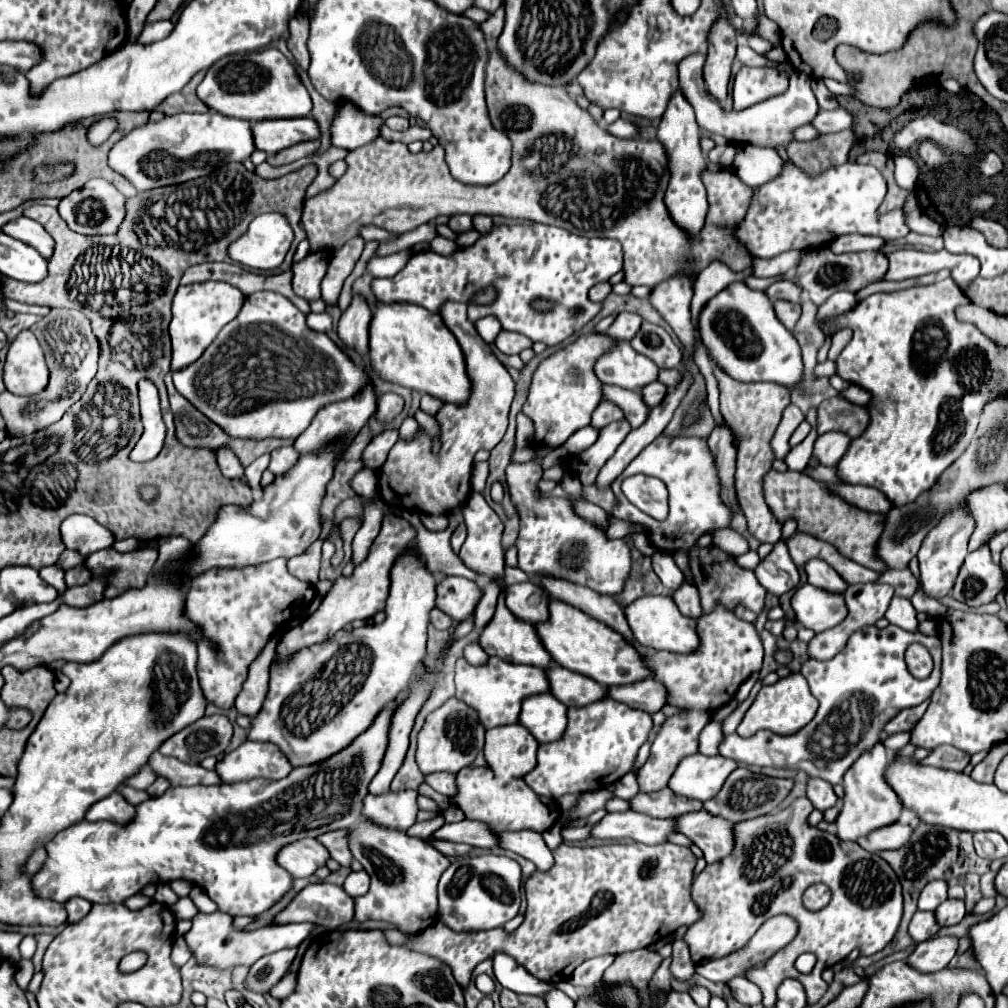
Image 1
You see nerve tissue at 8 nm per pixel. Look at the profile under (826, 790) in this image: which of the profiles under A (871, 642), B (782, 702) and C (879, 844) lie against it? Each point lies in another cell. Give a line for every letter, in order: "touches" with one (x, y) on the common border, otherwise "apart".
A: touches (822, 779)
B: apart
C: apart

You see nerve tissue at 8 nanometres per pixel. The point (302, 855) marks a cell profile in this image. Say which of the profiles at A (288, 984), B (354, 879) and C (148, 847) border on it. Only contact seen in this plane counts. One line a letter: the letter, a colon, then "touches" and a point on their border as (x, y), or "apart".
A: apart
B: apart
C: touches (288, 845)

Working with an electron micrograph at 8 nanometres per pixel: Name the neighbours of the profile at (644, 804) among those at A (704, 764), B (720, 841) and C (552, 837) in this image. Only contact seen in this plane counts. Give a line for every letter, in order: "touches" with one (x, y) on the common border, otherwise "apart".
A: touches (683, 795)
B: touches (688, 813)
C: apart

